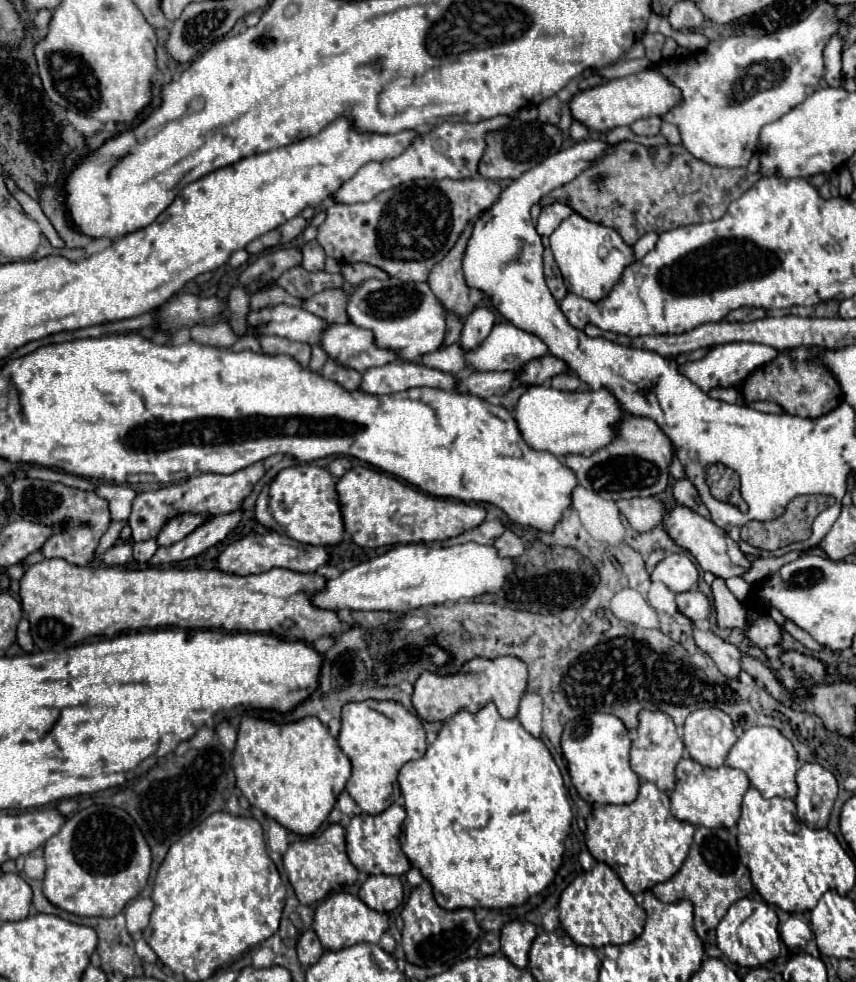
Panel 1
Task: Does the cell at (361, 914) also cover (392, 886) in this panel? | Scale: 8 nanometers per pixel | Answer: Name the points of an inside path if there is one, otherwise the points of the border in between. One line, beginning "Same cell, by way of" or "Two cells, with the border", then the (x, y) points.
Two cells, with the border (357, 894), (370, 909), (374, 909), (378, 913), (391, 915)

